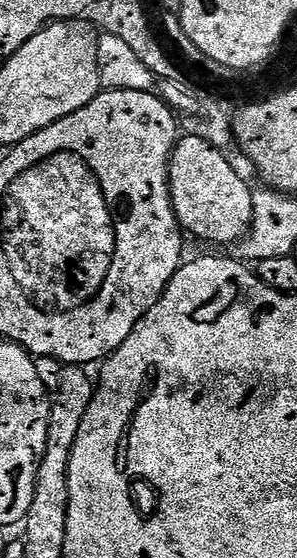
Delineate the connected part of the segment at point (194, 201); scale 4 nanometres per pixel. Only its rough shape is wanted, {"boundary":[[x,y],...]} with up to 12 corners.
{"boundary":[[191,133],[172,150],[181,228],[235,245],[254,191],[225,152]]}

